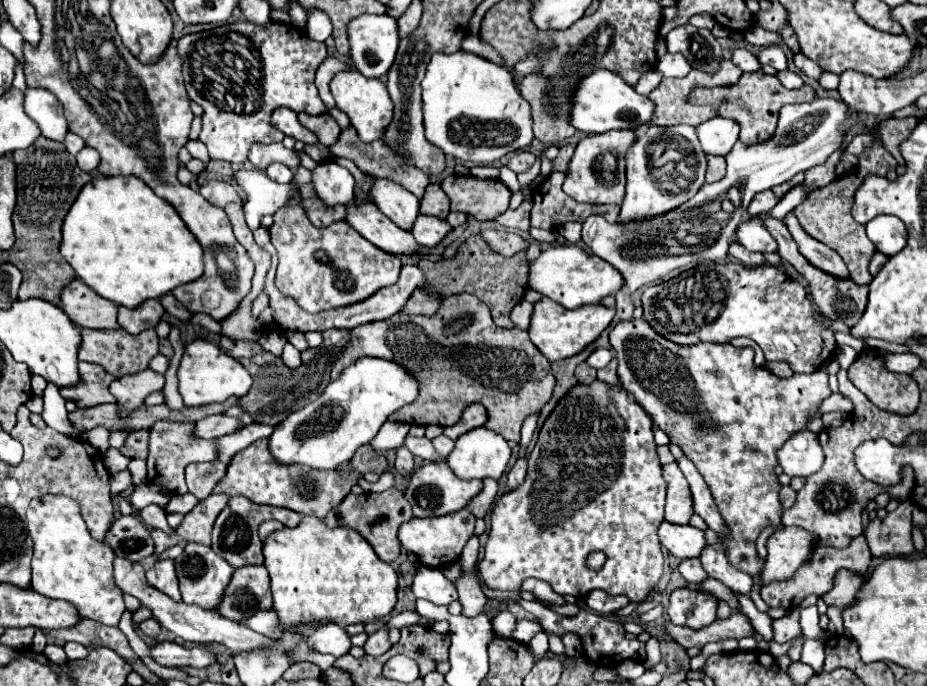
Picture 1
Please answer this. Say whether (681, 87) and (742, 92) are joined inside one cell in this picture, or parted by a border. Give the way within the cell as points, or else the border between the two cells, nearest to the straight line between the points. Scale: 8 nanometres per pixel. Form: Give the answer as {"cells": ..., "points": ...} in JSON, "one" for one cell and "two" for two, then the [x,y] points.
{"cells":"two","points":[[719,115],[715,106],[692,104],[689,99],[690,94],[693,92],[693,89],[699,87],[733,86],[740,81],[743,73]]}

